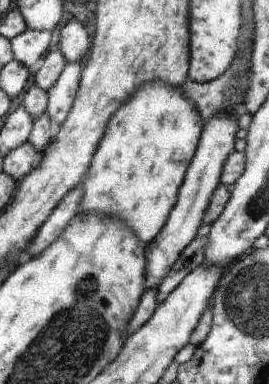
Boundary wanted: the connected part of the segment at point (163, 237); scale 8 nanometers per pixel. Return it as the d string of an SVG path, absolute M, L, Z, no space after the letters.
M238 111L228 114L220 113L217 117L210 118L203 124L198 149L190 160L182 185L179 187L173 211L170 213L161 233L152 242L145 245L148 259L146 291L158 288L166 275L168 275L172 265L176 263L176 259L180 257L183 249L192 243L192 240L196 238L198 229L204 224L209 203L212 201L217 187L221 184L221 175L224 173L225 163L228 161L229 155L234 151L234 143L236 143L234 139L236 139L236 131L238 131L238 123L236 123L234 114L238 114Z

